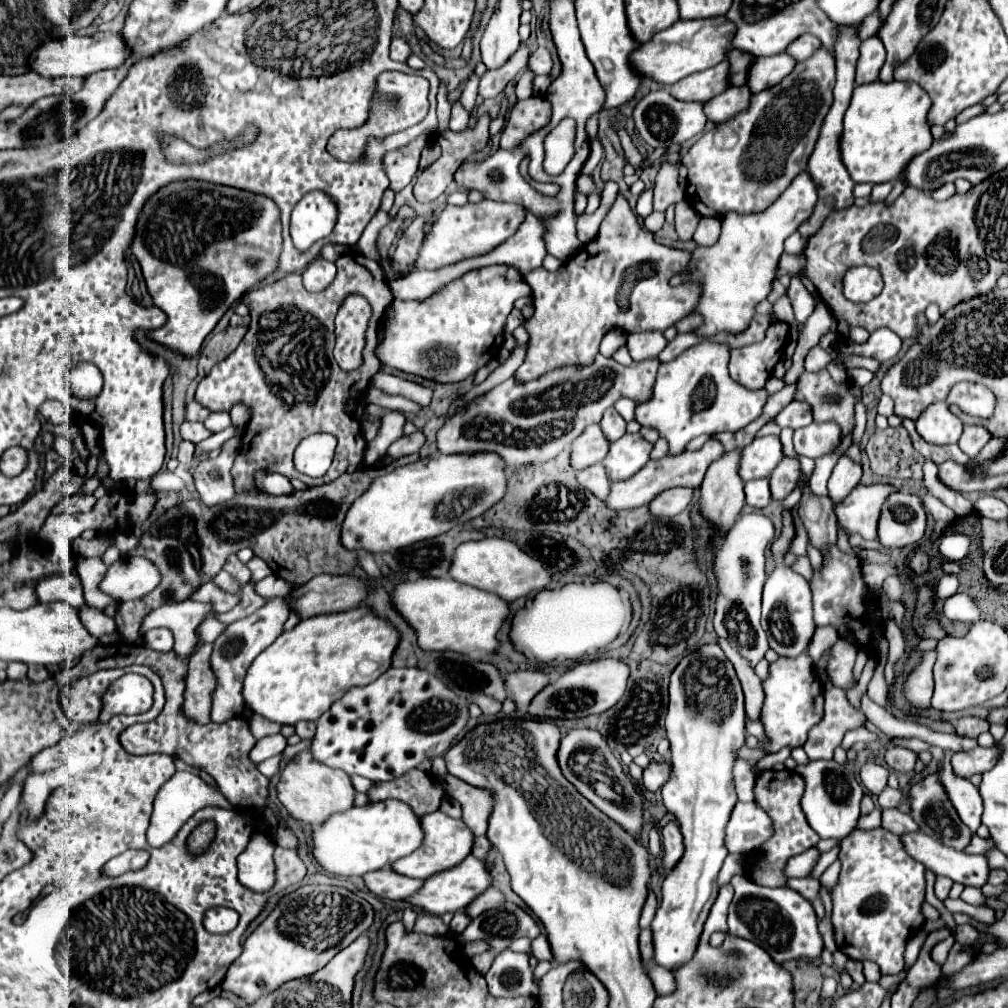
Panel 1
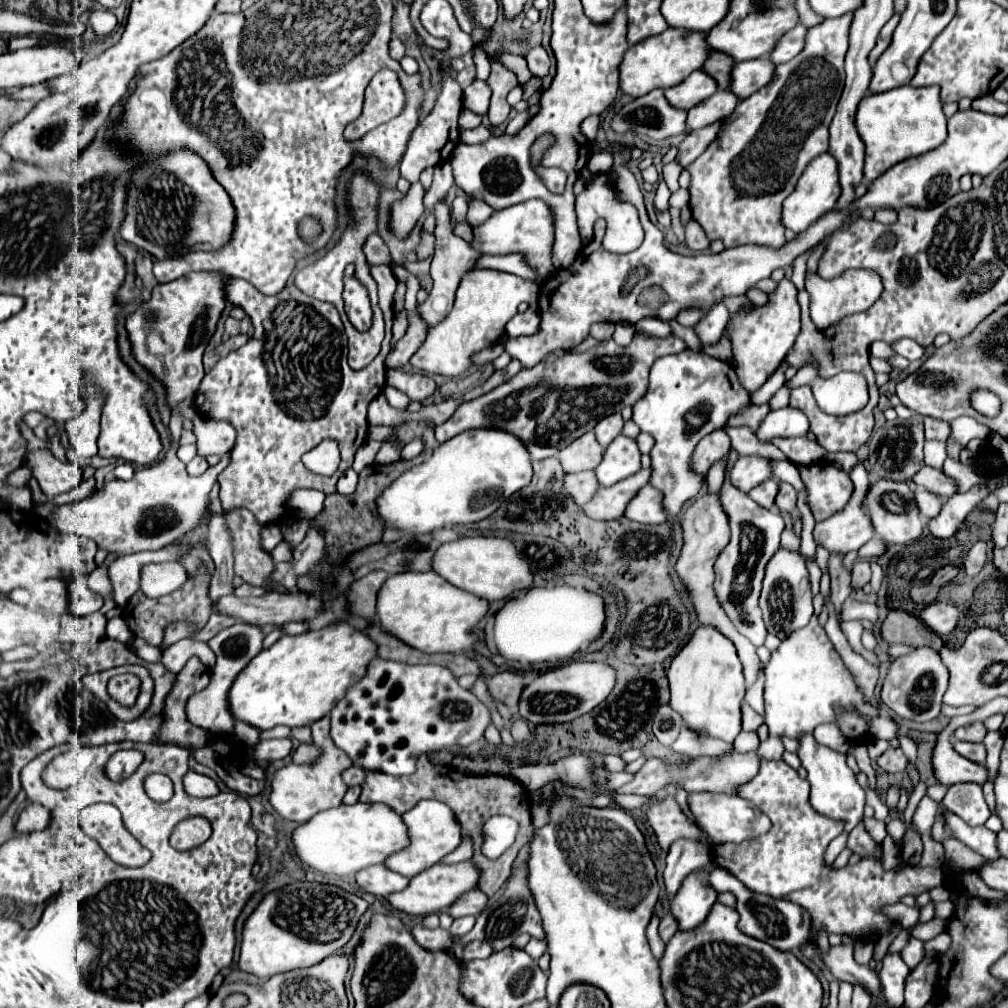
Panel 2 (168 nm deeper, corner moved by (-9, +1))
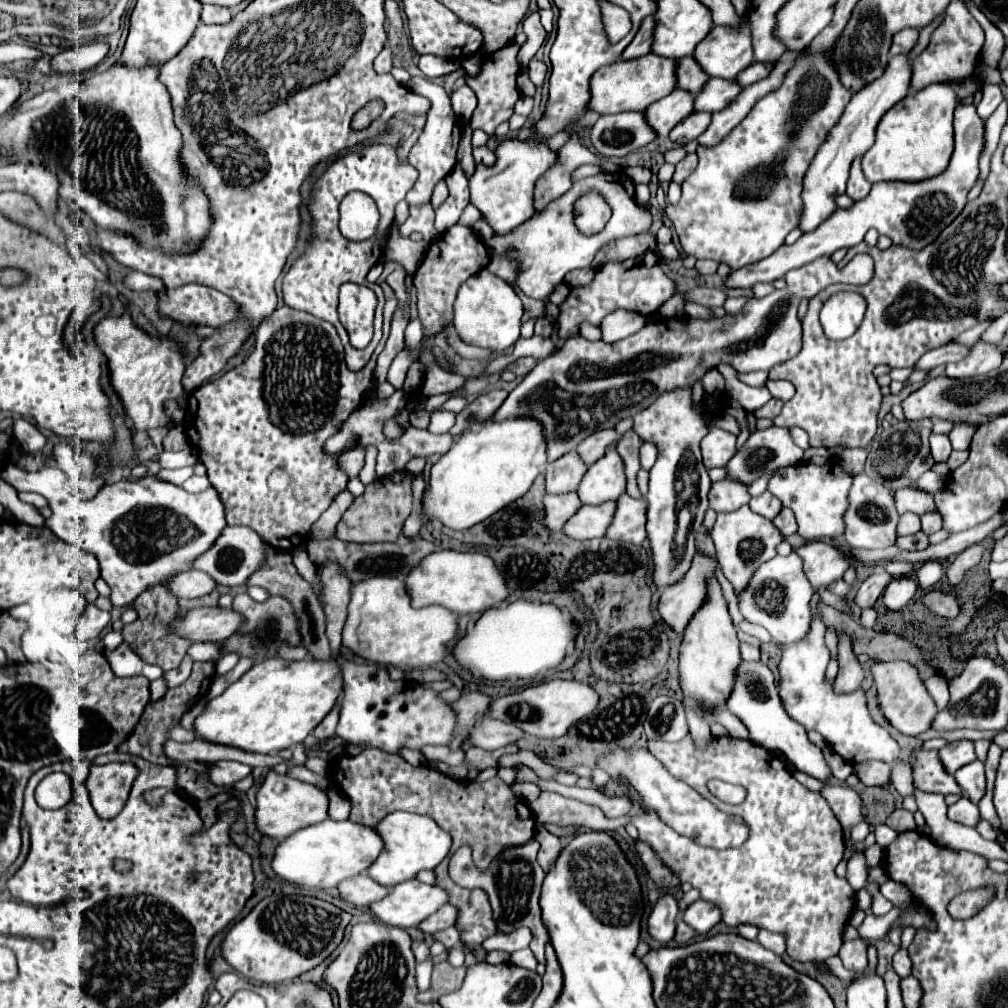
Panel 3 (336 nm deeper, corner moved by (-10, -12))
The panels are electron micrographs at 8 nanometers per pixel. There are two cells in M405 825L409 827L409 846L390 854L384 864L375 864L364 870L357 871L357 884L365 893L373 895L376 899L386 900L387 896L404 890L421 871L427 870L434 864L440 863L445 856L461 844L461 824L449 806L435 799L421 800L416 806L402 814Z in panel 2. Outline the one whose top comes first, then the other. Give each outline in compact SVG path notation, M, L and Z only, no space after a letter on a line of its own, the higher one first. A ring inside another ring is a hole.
M435 799L421 800L411 810L402 814L402 817L405 825L409 827L409 846L400 852L390 854L384 865L392 872L398 872L406 878L413 879L421 874L421 871L440 863L445 856L456 850L462 842L461 824L444 802L438 802Z
M375 864L364 870L357 871L357 884L365 893L373 895L376 899L386 900L387 896L409 885L410 878L398 872L392 872L384 864Z

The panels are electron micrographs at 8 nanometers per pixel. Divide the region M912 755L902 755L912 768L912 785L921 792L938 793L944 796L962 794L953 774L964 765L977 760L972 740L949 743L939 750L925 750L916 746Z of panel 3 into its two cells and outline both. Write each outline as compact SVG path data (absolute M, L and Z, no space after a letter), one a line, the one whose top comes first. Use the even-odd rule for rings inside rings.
M972 740L953 741L953 743L949 743L943 749L938 750L938 757L942 762L942 767L950 775L953 775L955 771L958 771L964 765L977 760Z
M916 746L912 755L902 755L912 768L912 785L921 792L938 793L944 796L949 794L962 794L953 775L946 772L938 757L938 750L925 750Z

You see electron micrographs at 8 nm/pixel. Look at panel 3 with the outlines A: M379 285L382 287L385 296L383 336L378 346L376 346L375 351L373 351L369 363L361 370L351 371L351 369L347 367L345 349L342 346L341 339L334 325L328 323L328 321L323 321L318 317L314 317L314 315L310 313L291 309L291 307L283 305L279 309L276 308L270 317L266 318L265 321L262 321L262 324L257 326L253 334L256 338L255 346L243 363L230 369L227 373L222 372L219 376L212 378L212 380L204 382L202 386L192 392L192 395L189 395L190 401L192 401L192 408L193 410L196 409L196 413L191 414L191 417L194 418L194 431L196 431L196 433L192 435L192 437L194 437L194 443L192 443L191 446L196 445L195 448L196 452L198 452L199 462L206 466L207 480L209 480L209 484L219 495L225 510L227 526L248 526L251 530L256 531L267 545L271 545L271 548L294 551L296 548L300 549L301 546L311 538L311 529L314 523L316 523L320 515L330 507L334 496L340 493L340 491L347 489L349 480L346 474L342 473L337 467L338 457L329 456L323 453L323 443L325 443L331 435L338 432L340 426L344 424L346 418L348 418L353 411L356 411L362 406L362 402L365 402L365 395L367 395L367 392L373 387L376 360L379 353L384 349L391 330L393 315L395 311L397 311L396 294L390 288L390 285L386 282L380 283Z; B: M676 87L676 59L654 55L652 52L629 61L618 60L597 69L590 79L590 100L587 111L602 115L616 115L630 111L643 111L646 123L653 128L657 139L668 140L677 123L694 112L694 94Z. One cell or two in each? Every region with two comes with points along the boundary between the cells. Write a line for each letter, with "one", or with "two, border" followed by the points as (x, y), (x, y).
A: one
B: two, border (675, 90), (654, 100), (643, 112)

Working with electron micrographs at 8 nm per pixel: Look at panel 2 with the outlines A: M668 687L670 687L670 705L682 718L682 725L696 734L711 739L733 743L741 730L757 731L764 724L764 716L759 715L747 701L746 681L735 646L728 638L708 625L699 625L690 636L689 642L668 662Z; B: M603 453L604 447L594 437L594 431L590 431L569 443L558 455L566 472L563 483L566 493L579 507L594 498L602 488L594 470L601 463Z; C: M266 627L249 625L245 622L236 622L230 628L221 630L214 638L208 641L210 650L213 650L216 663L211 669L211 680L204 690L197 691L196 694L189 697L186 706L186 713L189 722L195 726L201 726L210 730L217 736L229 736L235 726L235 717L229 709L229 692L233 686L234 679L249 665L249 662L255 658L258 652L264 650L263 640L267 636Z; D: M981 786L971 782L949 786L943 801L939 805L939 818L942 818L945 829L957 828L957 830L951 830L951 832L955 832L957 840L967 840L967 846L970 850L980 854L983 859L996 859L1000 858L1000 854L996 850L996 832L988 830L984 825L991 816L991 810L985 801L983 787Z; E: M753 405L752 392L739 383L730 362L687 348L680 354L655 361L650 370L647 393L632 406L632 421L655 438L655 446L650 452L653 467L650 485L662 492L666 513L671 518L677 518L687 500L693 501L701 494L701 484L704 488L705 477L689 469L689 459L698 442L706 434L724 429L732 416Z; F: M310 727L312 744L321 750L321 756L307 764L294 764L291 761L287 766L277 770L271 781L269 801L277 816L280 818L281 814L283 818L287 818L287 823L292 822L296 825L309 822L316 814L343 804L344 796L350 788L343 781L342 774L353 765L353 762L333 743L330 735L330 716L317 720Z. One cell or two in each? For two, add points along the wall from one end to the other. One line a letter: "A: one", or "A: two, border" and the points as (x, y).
A: two, border (744, 701), (740, 708), (742, 729)
B: two, border (593, 471), (586, 469), (566, 473)
C: one
D: two, border (940, 805), (963, 819), (969, 825), (983, 825)
E: one
F: one

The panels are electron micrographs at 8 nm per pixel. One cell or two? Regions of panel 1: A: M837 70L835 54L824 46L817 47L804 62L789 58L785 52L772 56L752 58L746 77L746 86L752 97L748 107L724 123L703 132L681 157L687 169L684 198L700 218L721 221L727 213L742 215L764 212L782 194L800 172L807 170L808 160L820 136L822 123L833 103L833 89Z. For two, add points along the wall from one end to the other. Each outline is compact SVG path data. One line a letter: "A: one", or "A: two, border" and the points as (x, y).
A: two, border (796, 61), (792, 69), (778, 82), (753, 94)

